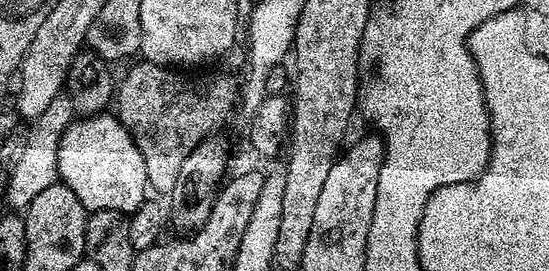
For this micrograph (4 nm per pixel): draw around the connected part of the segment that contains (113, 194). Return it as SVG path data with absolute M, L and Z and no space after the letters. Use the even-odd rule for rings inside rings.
M114 113L79 116L75 120L79 126L87 126L87 130L71 130L71 138L75 138L75 146L79 146L79 150L71 150L71 158L67 158L67 146L57 148L54 185L58 189L72 194L84 211L88 211L95 202L127 202L139 186L149 186L149 171L139 170L139 166L147 166L143 149L135 134L121 124ZM123 166L135 166L135 170L123 170ZM131 174L139 174L139 186L123 186L123 178L131 178Z

